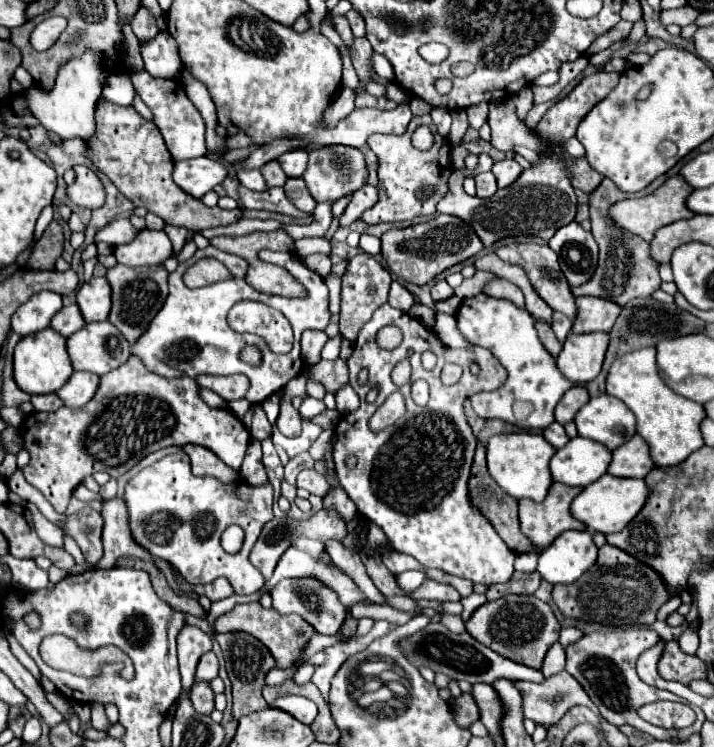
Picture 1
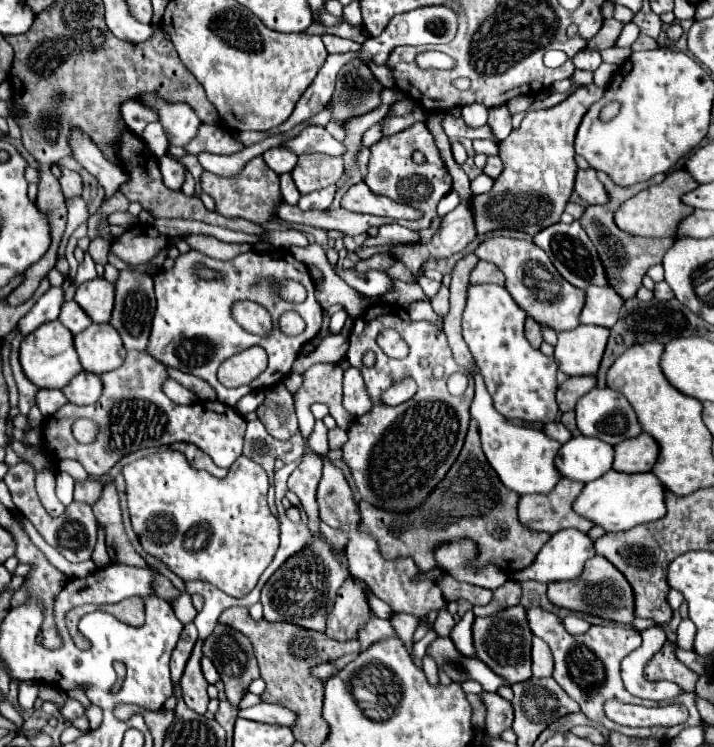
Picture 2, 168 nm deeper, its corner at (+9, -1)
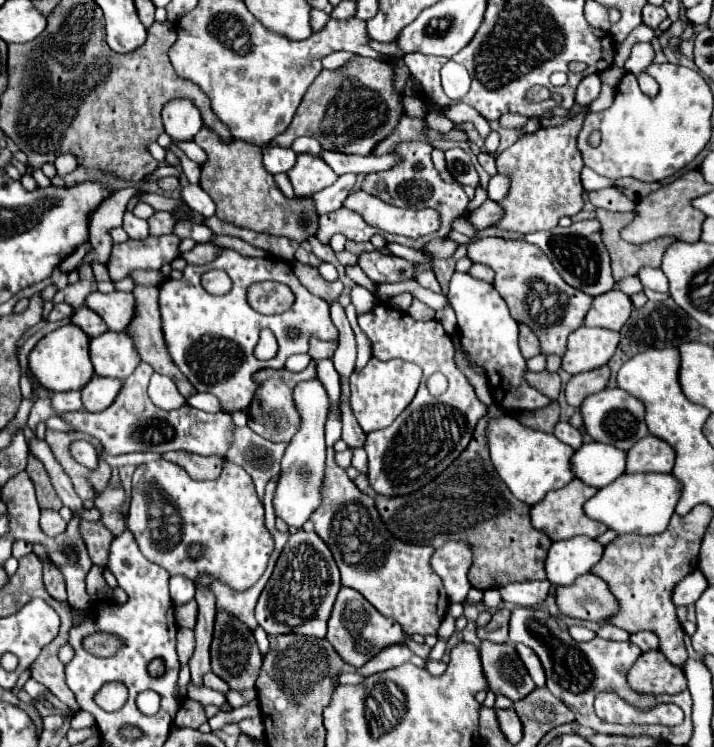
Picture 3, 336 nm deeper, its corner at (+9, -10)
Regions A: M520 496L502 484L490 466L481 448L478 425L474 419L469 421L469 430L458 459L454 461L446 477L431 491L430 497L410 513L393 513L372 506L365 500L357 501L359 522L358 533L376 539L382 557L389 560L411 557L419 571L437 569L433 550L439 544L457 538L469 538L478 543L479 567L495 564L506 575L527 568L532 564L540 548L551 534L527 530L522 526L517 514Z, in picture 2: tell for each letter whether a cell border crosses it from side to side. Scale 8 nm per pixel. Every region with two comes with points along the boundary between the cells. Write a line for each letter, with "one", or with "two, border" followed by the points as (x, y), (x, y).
A: one

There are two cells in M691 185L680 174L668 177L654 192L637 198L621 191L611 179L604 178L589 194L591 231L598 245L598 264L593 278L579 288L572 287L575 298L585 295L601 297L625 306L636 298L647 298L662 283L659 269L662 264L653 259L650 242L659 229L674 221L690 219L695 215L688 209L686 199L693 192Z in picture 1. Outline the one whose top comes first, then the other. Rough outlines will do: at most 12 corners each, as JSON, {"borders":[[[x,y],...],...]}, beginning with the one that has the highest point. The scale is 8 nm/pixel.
{"borders":[[[680,174],[645,197],[610,207],[616,225],[651,242],[659,229],[695,215]],[[604,178],[589,194],[598,245],[593,278],[575,298],[625,306],[662,283],[650,242],[615,224],[632,195]]]}

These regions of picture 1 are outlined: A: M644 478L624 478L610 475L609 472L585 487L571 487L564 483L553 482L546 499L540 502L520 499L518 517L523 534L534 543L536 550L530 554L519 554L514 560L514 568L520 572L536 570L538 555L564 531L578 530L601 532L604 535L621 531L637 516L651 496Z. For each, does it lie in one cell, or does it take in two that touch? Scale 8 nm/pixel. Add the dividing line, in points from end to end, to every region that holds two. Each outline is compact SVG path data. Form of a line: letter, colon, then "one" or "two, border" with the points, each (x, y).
A: two, border (582, 487), (570, 503), (569, 509), (588, 529)

